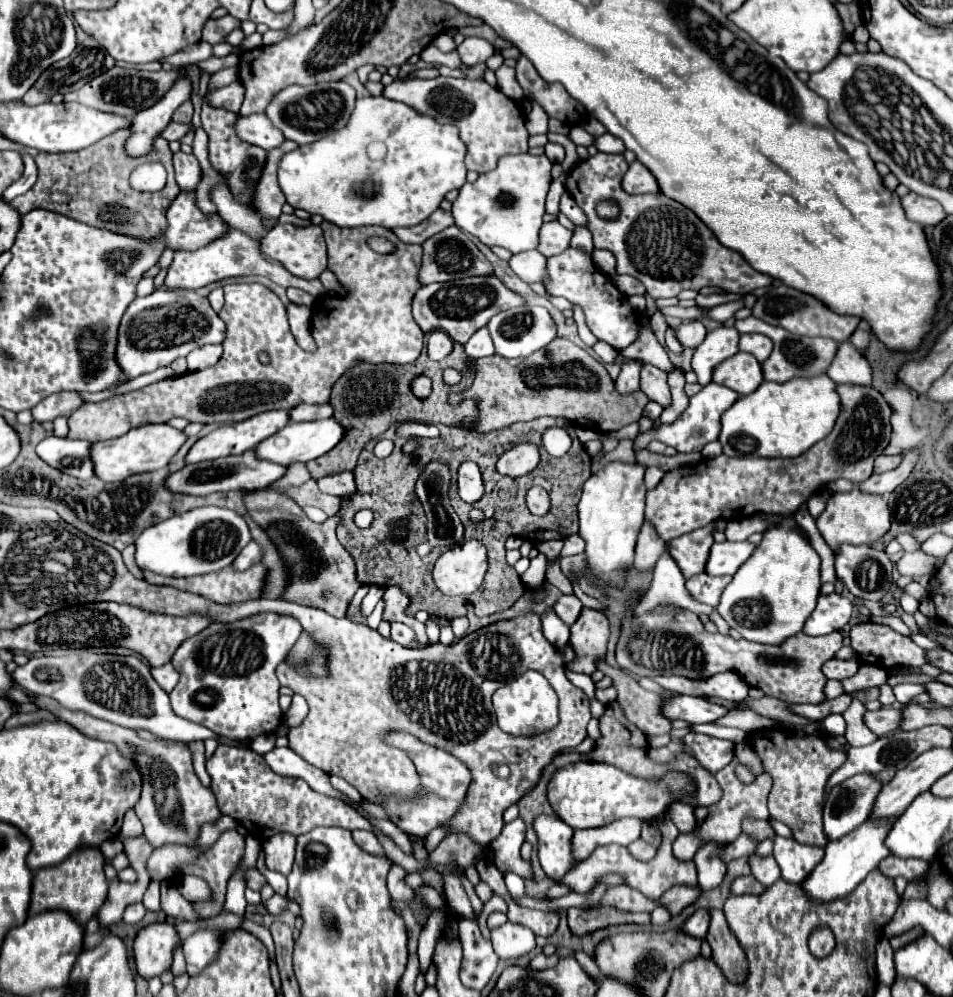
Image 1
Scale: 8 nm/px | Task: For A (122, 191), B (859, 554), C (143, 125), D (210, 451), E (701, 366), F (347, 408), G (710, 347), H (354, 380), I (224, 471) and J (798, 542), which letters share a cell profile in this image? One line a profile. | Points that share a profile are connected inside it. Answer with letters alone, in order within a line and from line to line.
A
B
C
D
E G
F H
I
J

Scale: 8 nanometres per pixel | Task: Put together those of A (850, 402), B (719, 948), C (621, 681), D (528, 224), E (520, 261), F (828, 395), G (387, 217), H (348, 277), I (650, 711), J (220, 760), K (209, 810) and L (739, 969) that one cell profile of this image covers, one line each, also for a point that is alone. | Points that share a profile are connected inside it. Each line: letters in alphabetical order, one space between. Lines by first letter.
A
B L
C I
D
E
F
G
H
J
K

